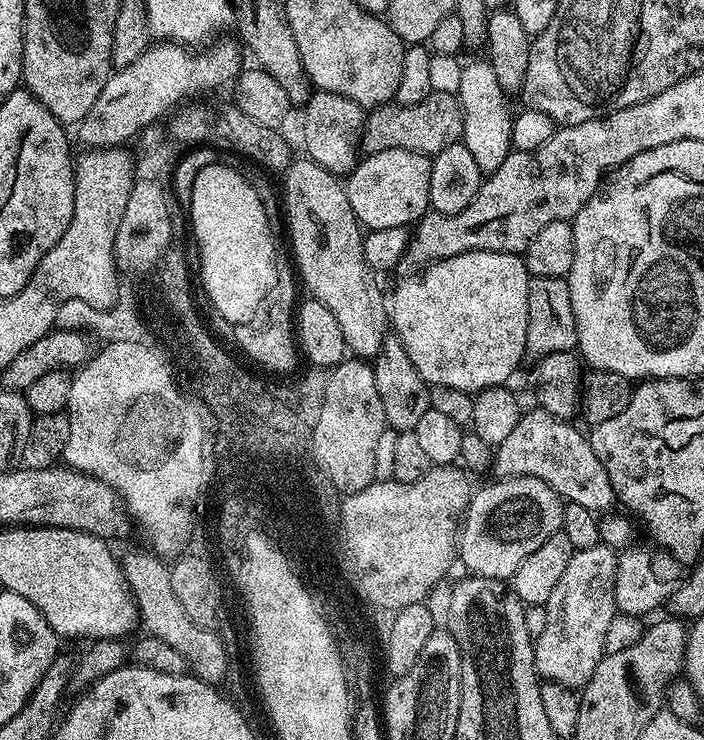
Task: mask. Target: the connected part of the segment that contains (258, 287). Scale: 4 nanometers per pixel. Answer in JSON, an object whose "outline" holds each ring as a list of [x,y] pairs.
{"outline":[[[217,162],[206,166],[206,170],[202,170],[198,174],[198,178],[194,178],[194,190],[192,191],[192,206],[190,209],[190,232],[200,243],[200,274],[198,276],[204,279],[204,288],[208,291],[208,300],[216,307],[216,312],[221,316],[221,321],[230,324],[239,324],[242,318],[253,316],[258,310],[258,306],[266,298],[266,294],[272,288],[276,287],[276,273],[278,265],[276,265],[276,244],[272,241],[272,228],[268,225],[268,212],[264,209],[264,204],[260,201],[260,196],[256,193],[256,188],[252,184],[248,184],[248,180],[240,172],[235,172],[232,168],[227,168],[223,162]]]}

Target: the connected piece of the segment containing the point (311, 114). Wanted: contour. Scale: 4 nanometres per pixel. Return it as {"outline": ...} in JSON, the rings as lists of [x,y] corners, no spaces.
{"outline":[[[319,90],[313,91],[313,96],[309,98],[308,105],[304,108],[304,148],[306,151],[307,159],[312,160],[318,166],[322,166],[327,172],[334,173],[335,176],[343,177],[345,174],[352,171],[358,163],[358,155],[356,156],[356,148],[358,152],[358,145],[362,140],[362,133],[364,131],[364,117],[366,115],[365,109],[361,108],[358,102],[354,102],[350,98],[346,98],[337,92],[322,92]]]}

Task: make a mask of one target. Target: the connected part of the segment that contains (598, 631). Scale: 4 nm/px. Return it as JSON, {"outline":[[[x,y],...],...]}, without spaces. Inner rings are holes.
{"outline":[[[601,543],[573,551],[566,574],[562,574],[558,586],[554,586],[554,594],[550,594],[552,616],[592,616],[592,620],[552,620],[548,632],[576,632],[576,644],[572,644],[572,652],[552,652],[552,656],[548,656],[548,664],[552,664],[549,681],[561,684],[564,680],[572,680],[568,687],[579,689],[576,680],[580,680],[584,672],[594,674],[598,662],[605,656],[606,626],[610,618],[618,615],[614,594],[617,559],[617,553]],[[596,616],[604,616],[604,620],[596,624]],[[560,624],[568,624],[568,628],[560,628]]]}

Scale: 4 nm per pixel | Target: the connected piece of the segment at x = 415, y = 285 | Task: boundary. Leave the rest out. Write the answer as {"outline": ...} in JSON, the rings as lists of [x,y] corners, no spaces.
{"outline":[[[463,252],[454,258],[438,260],[429,264],[417,276],[408,276],[393,292],[390,292],[390,328],[400,339],[406,354],[410,354],[410,362],[414,362],[414,370],[422,374],[429,386],[454,386],[454,390],[466,390],[473,394],[483,388],[499,388],[509,383],[508,379],[516,372],[516,367],[526,360],[526,326],[528,325],[528,267],[515,252]]]}

